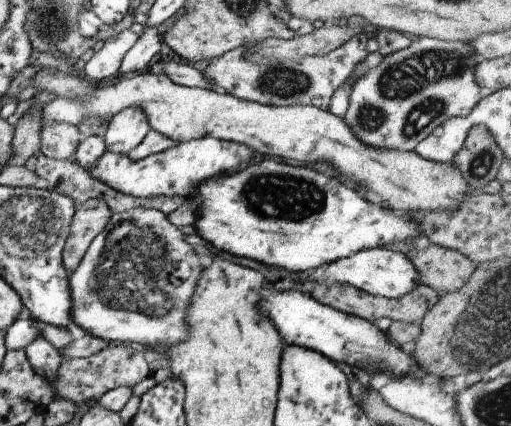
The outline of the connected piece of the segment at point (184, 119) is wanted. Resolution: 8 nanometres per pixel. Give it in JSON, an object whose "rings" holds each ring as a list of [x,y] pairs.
{"rings":[[[135,73],[123,77],[119,83],[99,89],[96,87],[89,98],[63,98],[57,95],[46,99],[42,110],[42,123],[67,122],[77,125],[87,116],[99,118],[113,117],[126,107],[139,106],[147,114],[152,129],[170,137],[174,142],[188,142],[199,138],[219,138],[246,145],[253,151],[265,155],[279,155],[283,159],[297,159],[299,165],[318,161],[329,162],[336,170],[346,175],[349,181],[359,182],[368,190],[372,189],[383,199],[389,209],[395,213],[457,211],[466,201],[470,185],[465,181],[461,170],[453,163],[437,163],[421,157],[417,152],[397,150],[379,150],[361,143],[343,118],[333,115],[328,110],[308,105],[269,106],[257,102],[240,100],[227,93],[211,89],[192,88],[173,83],[165,74]]]}

